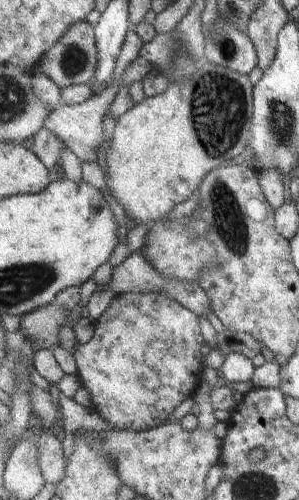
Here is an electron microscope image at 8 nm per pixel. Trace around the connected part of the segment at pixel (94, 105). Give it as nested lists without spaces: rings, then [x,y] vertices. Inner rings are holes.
[[[114,78],[109,86],[101,93],[92,95],[88,101],[77,106],[58,105],[47,115],[43,128],[55,135],[69,148],[80,161],[96,161],[103,155],[100,145],[104,143],[104,115],[108,111],[110,103],[114,103],[116,93],[120,91],[120,79]],[[94,148],[94,150],[93,150]]]

